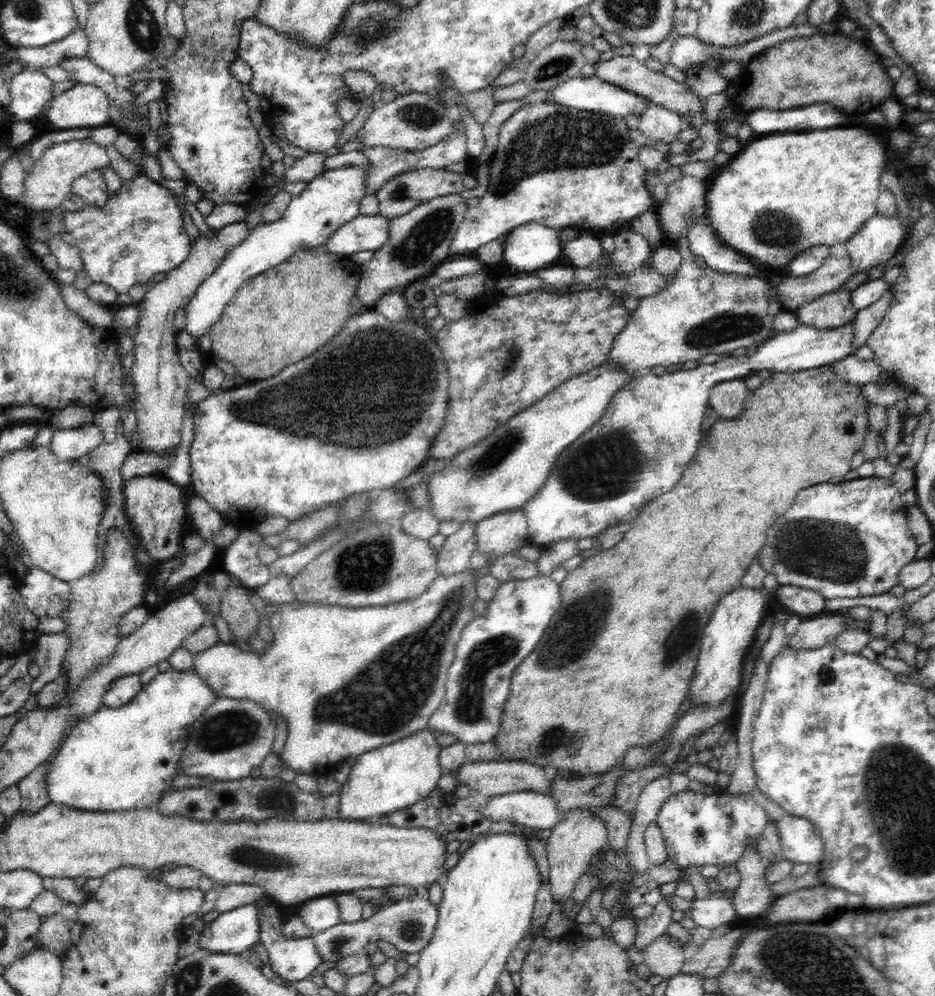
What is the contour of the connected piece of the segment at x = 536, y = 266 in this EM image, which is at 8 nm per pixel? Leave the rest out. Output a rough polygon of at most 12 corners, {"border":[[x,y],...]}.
{"border":[[540,222],[507,234],[503,260],[534,274],[562,253],[560,229]]}

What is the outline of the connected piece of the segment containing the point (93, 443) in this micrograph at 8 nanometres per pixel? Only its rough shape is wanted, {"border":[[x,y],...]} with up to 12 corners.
{"border":[[92,423],[57,428],[48,447],[68,462],[104,443],[104,432]]}

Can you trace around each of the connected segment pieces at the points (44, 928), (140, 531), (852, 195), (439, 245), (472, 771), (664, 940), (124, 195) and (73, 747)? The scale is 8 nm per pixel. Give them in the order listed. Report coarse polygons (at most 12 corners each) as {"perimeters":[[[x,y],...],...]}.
{"perimeters":[[[59,912],[37,932],[37,947],[62,956],[72,945],[73,923]],[[131,478],[124,507],[152,560],[181,550],[188,518],[180,486]],[[867,125],[752,138],[706,193],[717,239],[783,273],[876,215]],[[460,192],[390,220],[361,264],[364,309],[449,258],[469,208]],[[526,761],[466,762],[457,784],[491,797],[546,793],[552,778]],[[666,933],[644,948],[644,963],[664,979],[687,961],[682,944]],[[142,172],[63,211],[93,283],[118,294],[189,255],[182,201]],[[170,667],[78,722],[52,804],[155,808],[218,696]]]}

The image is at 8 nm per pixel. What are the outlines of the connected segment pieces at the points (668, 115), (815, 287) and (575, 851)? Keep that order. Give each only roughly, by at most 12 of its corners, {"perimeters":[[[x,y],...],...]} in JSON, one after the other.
{"perimeters":[[[650,102],[639,130],[672,144],[686,125],[678,113]],[[828,255],[806,276],[786,276],[773,288],[794,312],[834,292],[856,274],[850,255]],[[574,808],[544,841],[563,906],[607,845],[596,810]]]}

